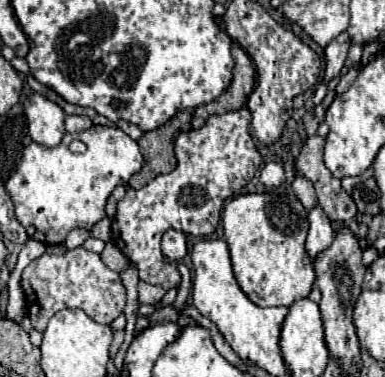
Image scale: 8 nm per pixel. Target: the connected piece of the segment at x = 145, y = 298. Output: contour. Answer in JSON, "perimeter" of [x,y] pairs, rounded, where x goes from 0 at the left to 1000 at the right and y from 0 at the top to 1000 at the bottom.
{"perimeter":[[[361,748],[361,801],[366,806],[397,806],[423,790],[429,769],[418,759],[392,759],[382,748]]]}

